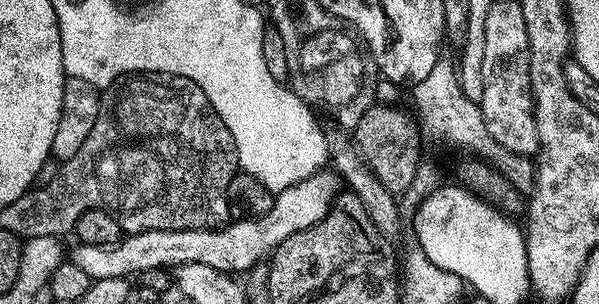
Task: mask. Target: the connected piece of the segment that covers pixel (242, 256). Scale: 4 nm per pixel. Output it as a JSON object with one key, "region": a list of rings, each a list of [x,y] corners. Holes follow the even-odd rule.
{"region":[[[323,174],[306,178],[301,184],[275,193],[273,209],[265,216],[258,216],[256,222],[237,220],[231,226],[218,228],[134,232],[110,246],[86,246],[76,242],[73,243],[70,263],[81,268],[92,281],[102,278],[132,278],[142,270],[172,270],[181,264],[192,262],[202,262],[202,266],[214,266],[214,270],[229,274],[245,274],[256,263],[263,261],[287,236],[314,226],[312,220],[319,222],[316,216],[320,218],[320,200],[324,200],[324,192],[328,192],[332,186],[333,181]],[[300,200],[316,200],[316,204],[308,204],[308,212],[300,216]]]}

